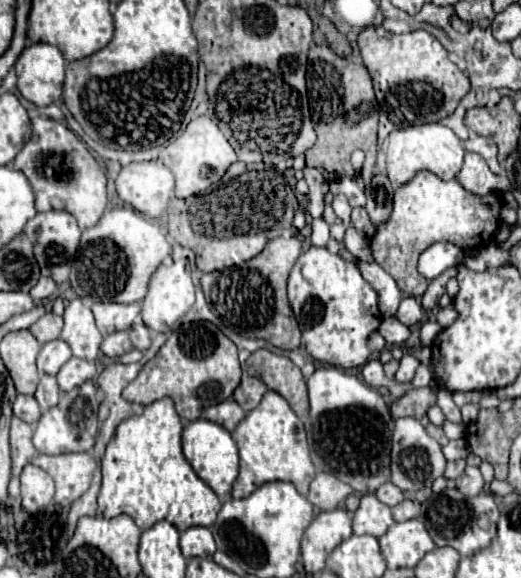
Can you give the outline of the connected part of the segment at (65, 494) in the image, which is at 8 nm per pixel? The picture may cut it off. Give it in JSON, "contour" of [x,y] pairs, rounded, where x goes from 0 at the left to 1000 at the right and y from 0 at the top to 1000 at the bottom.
{"contour":[[[123,784],[123,787],[73,787],[61,804],[84,811],[107,836],[107,870],[134,874],[157,853],[169,849],[184,798],[169,784]]]}

